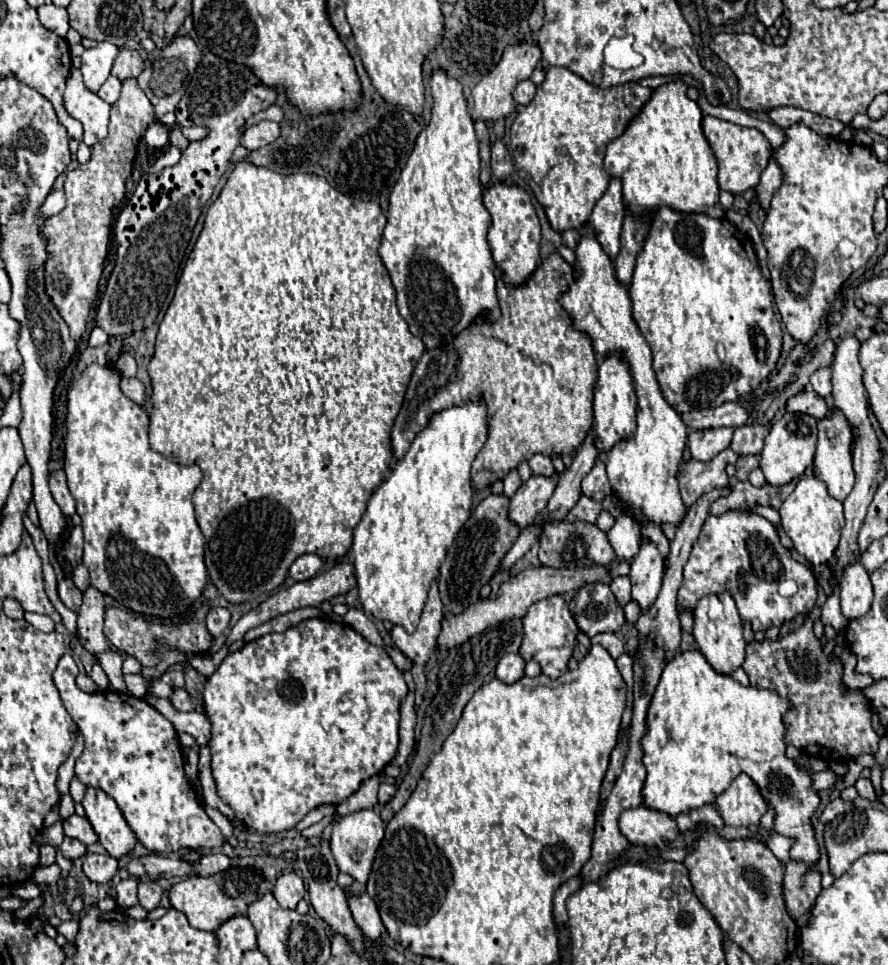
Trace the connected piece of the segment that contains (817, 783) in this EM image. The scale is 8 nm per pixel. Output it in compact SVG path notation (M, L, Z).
M832 770L812 774L812 778L814 778L814 788L816 790L826 790L826 788L832 788L834 784L838 784L838 776Z

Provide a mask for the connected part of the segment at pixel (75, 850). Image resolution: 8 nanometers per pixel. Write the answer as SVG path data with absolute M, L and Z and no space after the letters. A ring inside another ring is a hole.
M64 838L62 846L60 846L60 852L64 858L68 860L76 860L76 858L82 858L86 854L86 846L78 840L72 840L72 838Z

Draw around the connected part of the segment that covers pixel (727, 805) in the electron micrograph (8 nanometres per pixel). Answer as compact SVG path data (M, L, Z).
M740 774L732 784L714 800L716 810L720 812L726 826L758 826L760 818L768 810L768 804L760 796L756 784Z

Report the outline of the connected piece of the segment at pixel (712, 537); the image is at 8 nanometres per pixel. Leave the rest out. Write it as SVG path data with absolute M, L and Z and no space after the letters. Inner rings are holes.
M726 512L722 516L708 516L702 532L692 548L692 554L684 568L684 582L678 592L678 604L694 608L704 594L730 592L736 600L740 618L752 622L754 632L768 626L780 626L784 620L792 620L796 614L808 614L816 604L816 578L810 568L796 562L780 544L780 536L766 518L756 512ZM794 580L798 592L790 598L778 594L778 584Z

